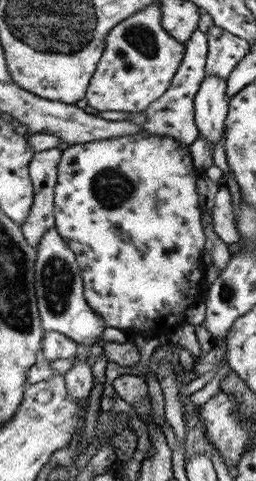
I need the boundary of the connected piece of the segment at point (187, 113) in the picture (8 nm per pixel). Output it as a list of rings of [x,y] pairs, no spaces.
[[[198,29],[192,33],[184,44],[184,55],[177,67],[167,90],[142,111],[145,122],[140,124],[147,134],[171,137],[173,142],[189,146],[199,137],[199,131],[194,121],[194,96],[204,77],[206,61],[206,38]]]

